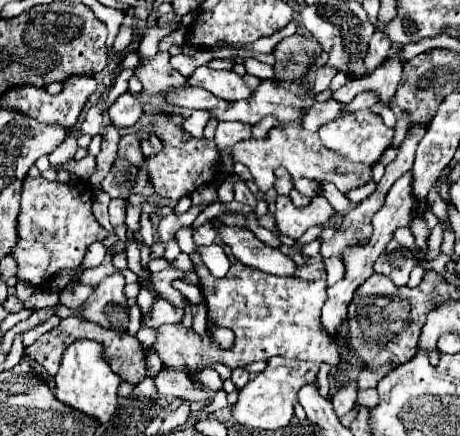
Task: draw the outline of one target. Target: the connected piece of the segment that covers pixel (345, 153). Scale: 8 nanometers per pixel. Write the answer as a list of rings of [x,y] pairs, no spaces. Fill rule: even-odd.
[[[362,109],[362,111],[356,111],[356,113],[346,113],[344,117],[322,125],[318,129],[318,137],[320,137],[320,141],[326,149],[340,153],[342,157],[346,157],[354,163],[364,163],[364,165],[372,167],[374,163],[378,163],[382,153],[392,145],[394,129],[384,125],[382,117],[376,115],[374,111]]]

